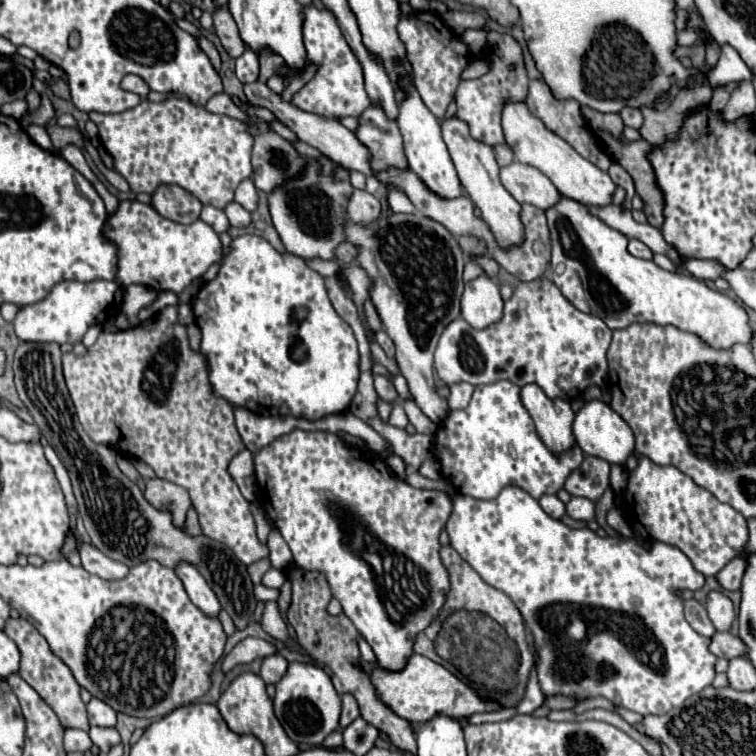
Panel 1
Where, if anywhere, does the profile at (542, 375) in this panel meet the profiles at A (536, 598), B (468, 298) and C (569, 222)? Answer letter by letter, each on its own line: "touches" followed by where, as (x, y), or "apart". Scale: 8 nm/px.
A: apart
B: touches (489, 325)
C: touches (576, 306)

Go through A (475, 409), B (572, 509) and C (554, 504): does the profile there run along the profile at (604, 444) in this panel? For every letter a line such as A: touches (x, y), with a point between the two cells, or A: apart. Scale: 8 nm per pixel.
A: touches (580, 448)
B: apart
C: apart

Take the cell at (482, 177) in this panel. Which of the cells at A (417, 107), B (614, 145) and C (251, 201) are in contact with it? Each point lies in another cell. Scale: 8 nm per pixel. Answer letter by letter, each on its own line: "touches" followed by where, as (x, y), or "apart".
A: touches (451, 157)
B: apart
C: apart

